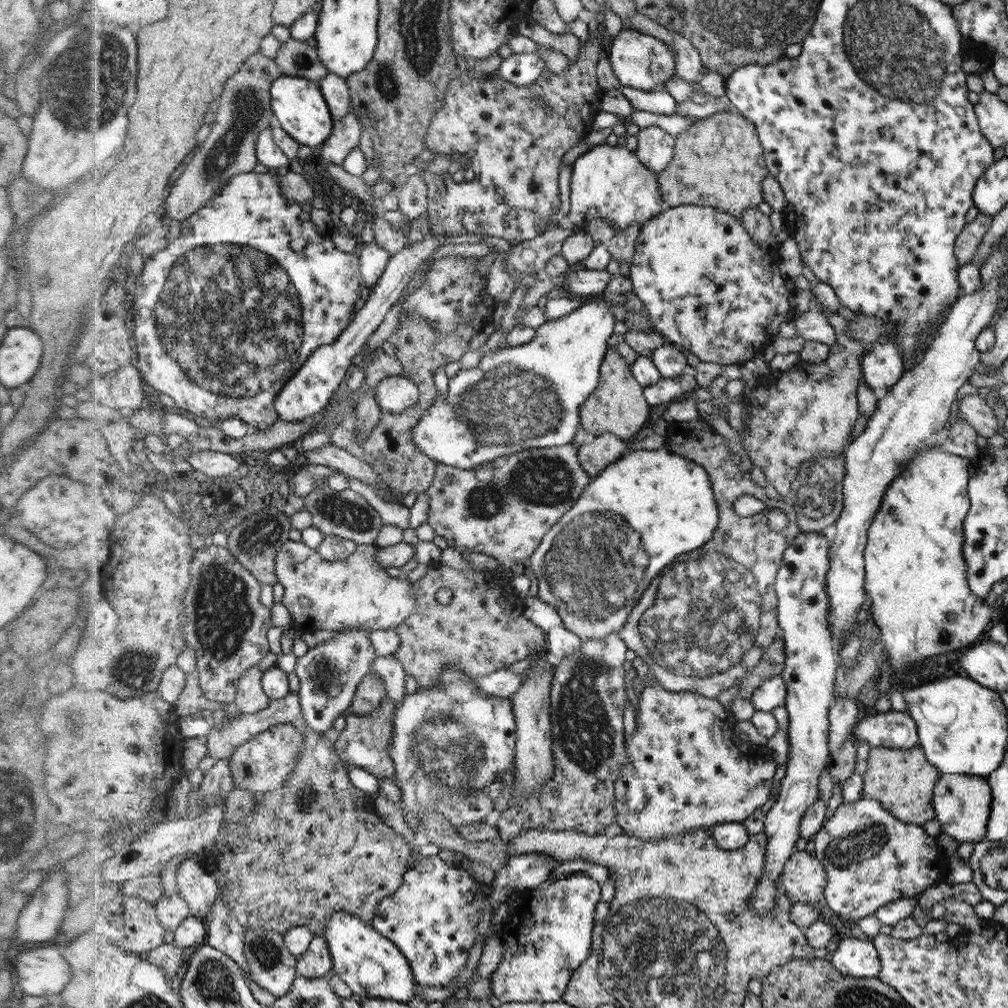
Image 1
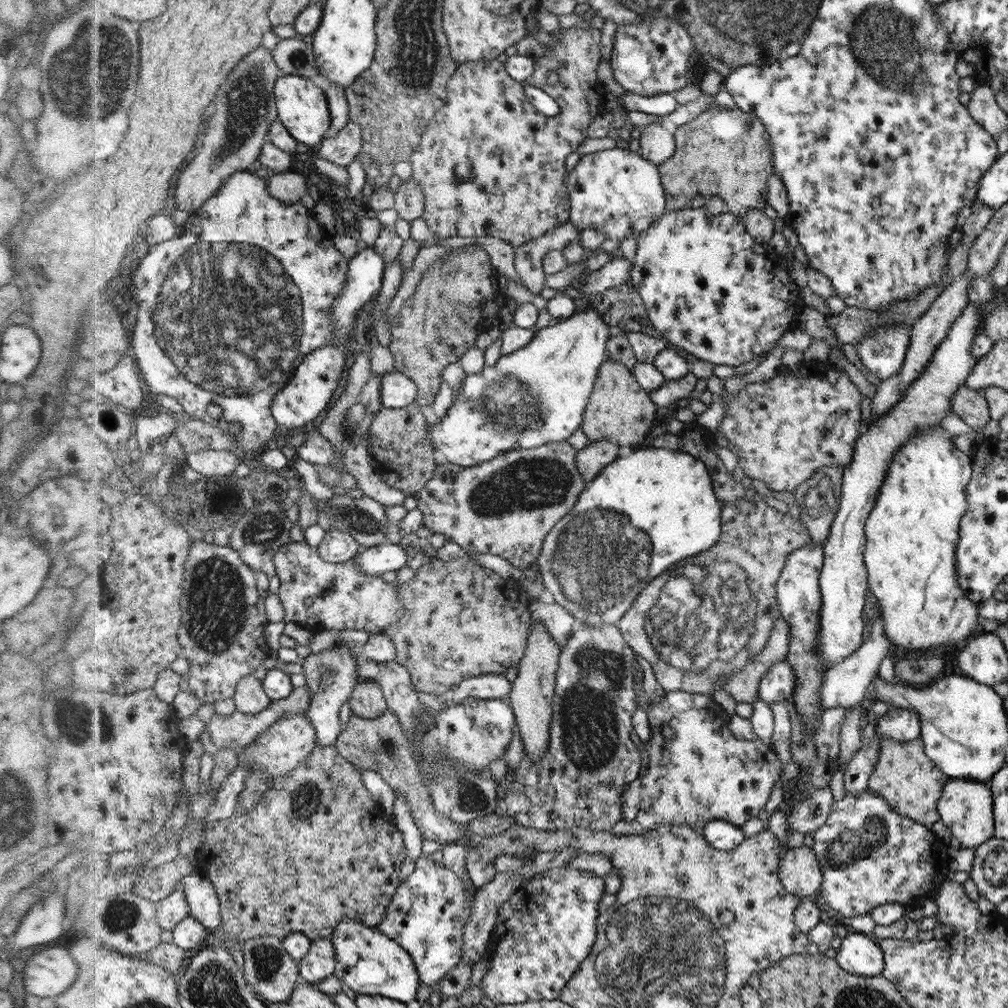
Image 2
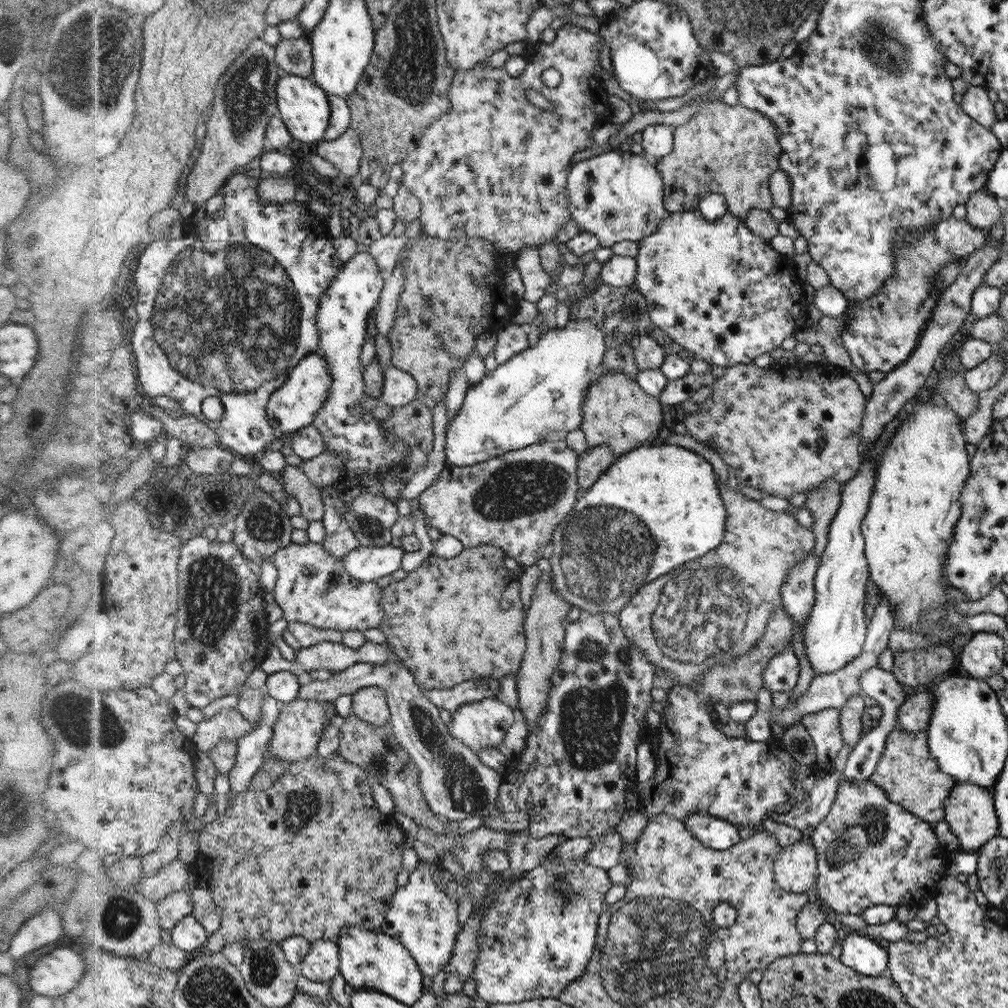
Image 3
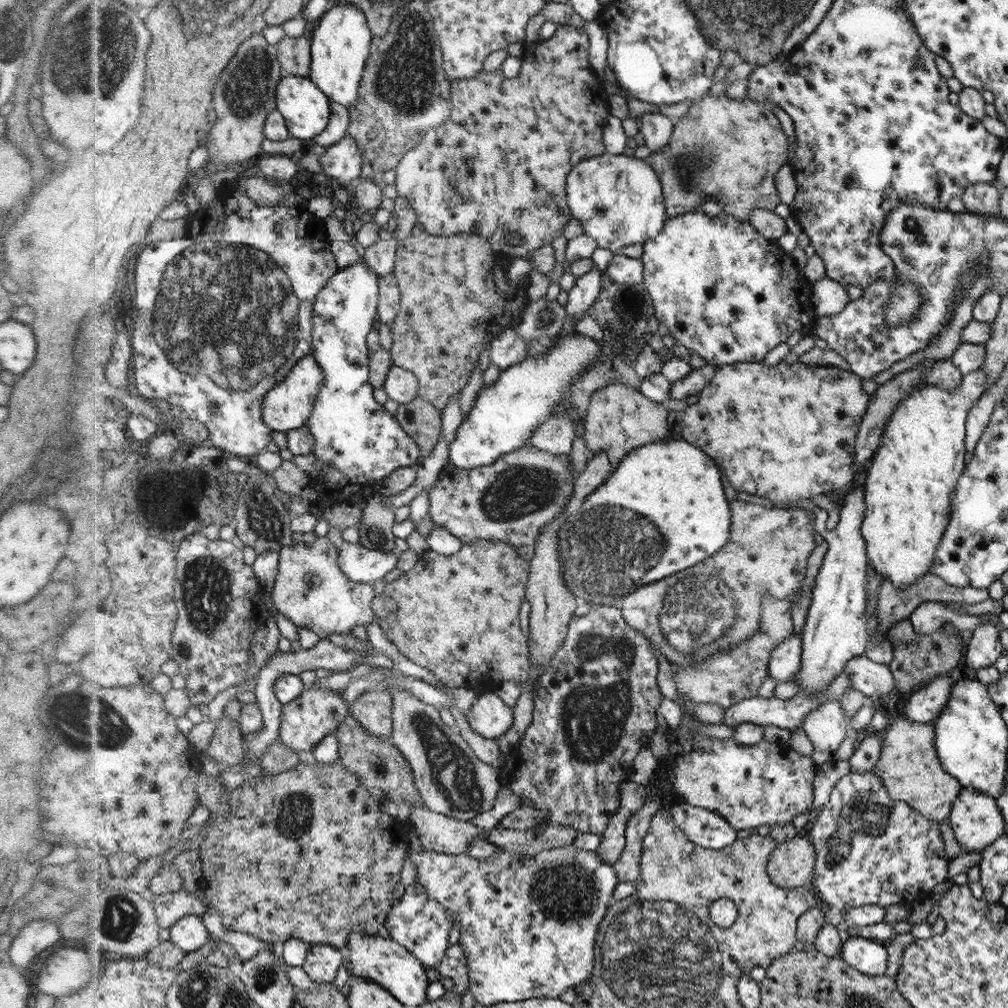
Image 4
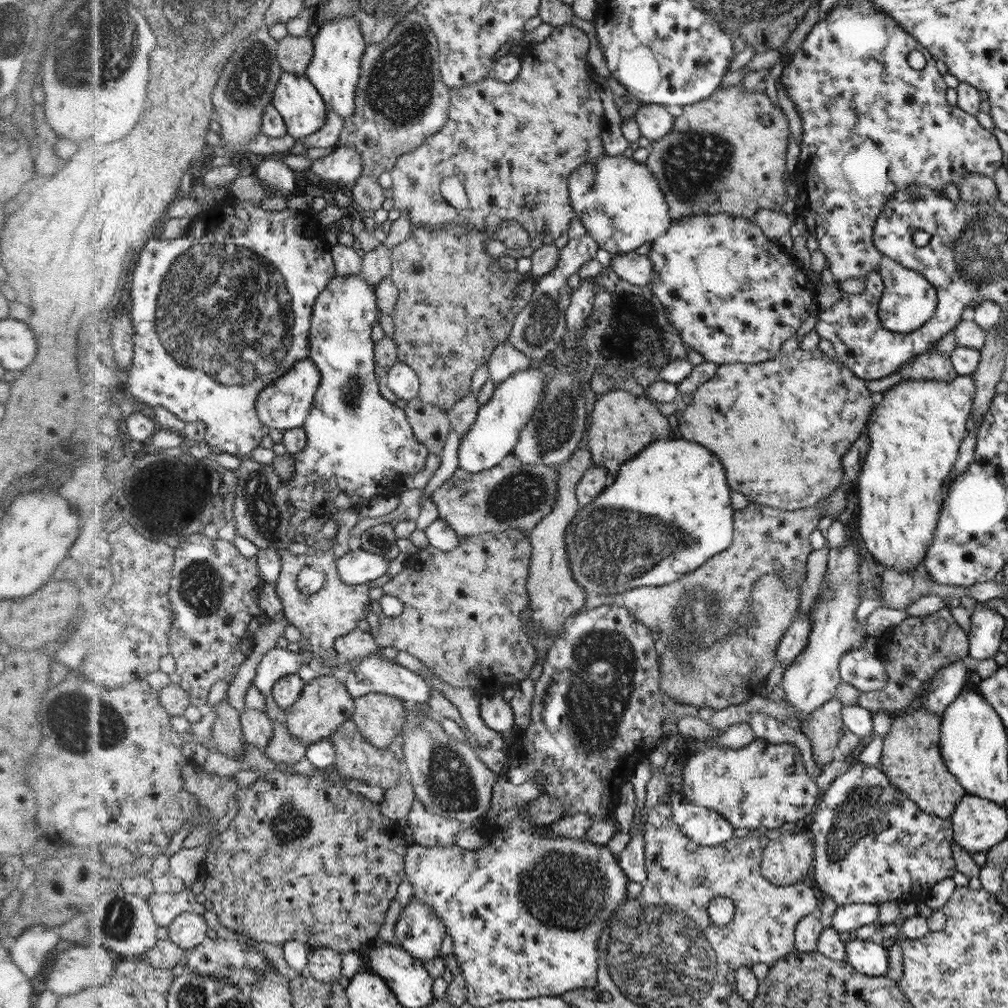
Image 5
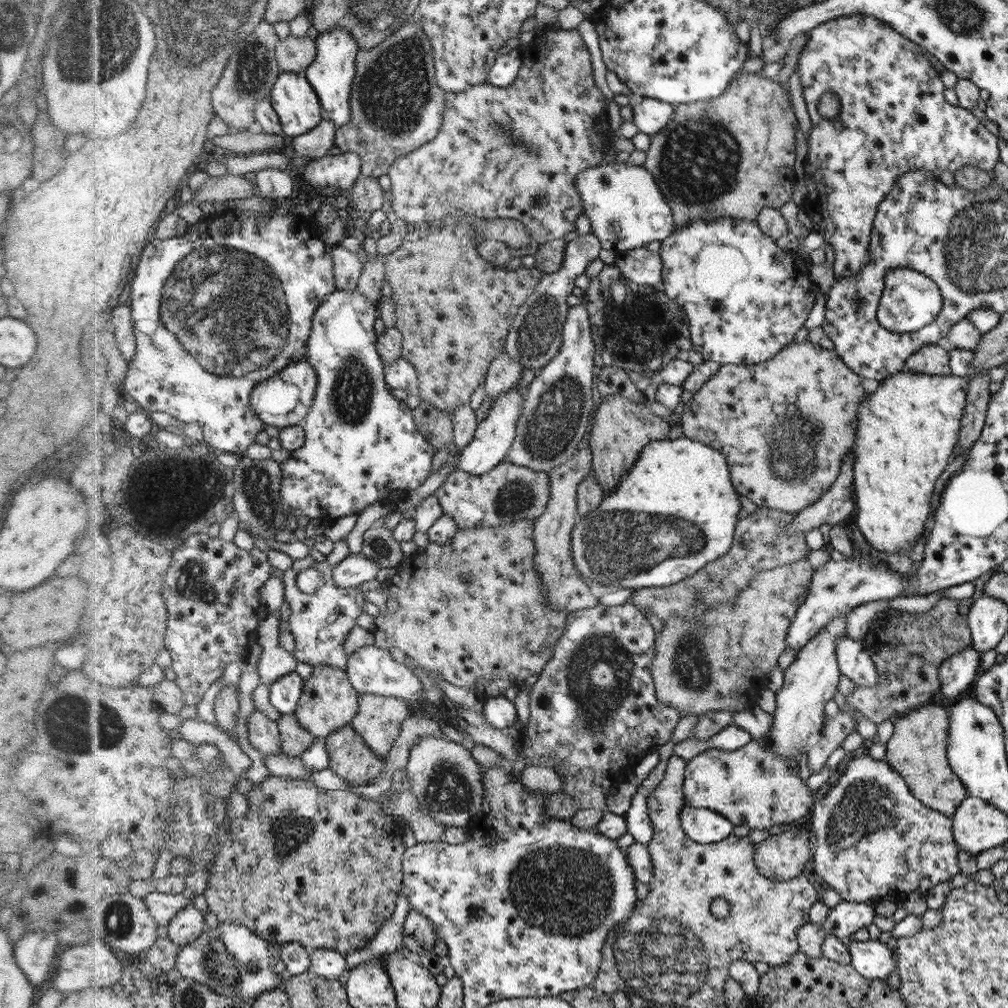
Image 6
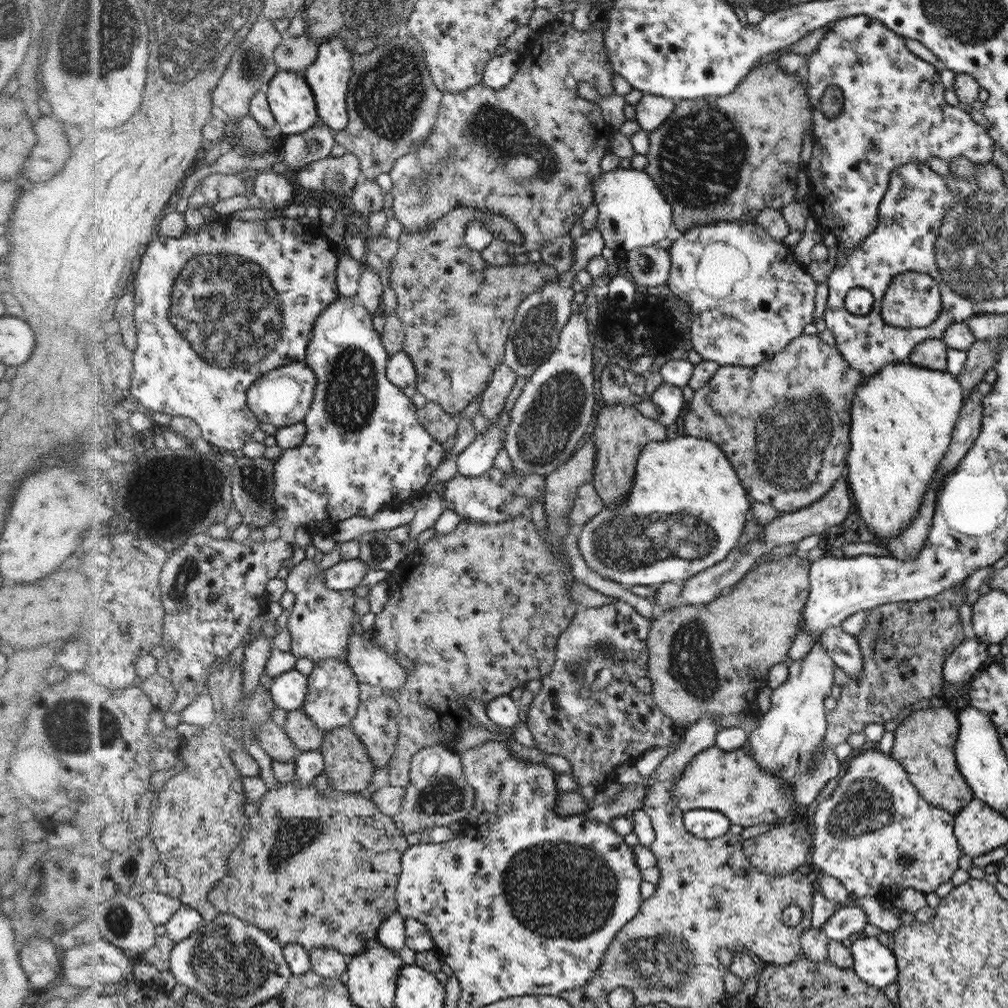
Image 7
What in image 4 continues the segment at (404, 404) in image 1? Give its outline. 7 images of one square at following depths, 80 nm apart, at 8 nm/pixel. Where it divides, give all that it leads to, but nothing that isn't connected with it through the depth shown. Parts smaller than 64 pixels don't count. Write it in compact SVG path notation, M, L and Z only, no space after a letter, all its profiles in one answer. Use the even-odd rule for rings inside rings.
M395 364L390 367L383 384L388 398L400 405L412 402L418 396L418 387L416 375Z

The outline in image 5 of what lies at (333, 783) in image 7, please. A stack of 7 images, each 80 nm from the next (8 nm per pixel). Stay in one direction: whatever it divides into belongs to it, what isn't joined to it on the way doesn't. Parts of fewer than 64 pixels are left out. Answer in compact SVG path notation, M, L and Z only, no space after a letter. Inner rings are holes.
M353 719L347 720L338 727L331 737L336 743L338 757L335 763L340 776L348 779L356 779L358 783L377 786L384 791L396 787L400 783L400 779L407 774L404 764L398 761L396 754L388 748L378 748L365 739L365 736L357 728Z

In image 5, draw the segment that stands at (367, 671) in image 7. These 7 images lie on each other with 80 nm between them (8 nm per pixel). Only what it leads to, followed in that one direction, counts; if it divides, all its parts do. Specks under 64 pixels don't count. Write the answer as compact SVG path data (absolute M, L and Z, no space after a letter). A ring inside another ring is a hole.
M380 654L361 658L362 661L352 671L342 676L350 696L355 700L368 693L382 693L395 696L400 700L413 701L414 703L427 703L431 697L431 688L425 681L424 676L410 671L408 668L388 660Z

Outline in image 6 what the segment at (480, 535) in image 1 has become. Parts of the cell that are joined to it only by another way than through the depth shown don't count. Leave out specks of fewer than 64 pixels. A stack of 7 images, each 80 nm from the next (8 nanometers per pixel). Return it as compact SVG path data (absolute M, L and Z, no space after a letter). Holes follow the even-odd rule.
M504 460L485 475L473 475L454 469L435 490L444 515L456 521L457 528L492 527L512 524L514 521L535 520L548 506L552 489L549 473L534 470Z

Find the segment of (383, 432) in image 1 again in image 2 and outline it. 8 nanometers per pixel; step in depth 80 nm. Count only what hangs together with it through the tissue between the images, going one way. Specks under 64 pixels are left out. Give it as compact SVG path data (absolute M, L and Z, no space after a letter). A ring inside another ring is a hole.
M416 402L404 408L381 408L369 428L368 438L369 461L383 481L413 497L432 478L438 458L429 441L429 425L421 410Z

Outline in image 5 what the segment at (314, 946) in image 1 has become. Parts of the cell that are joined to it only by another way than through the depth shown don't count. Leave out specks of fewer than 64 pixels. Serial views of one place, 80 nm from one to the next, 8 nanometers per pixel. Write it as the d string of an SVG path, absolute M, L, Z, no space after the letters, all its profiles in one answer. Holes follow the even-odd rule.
M328 947L314 948L308 966L309 976L322 982L338 982L341 978L342 955Z

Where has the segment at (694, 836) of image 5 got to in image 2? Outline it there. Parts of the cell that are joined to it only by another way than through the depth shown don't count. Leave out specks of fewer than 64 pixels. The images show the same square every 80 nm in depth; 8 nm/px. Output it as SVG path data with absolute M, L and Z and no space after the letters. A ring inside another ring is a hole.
M713 819L708 821L702 828L697 828L714 848L718 850L736 850L744 842L744 832L738 825L729 821Z

